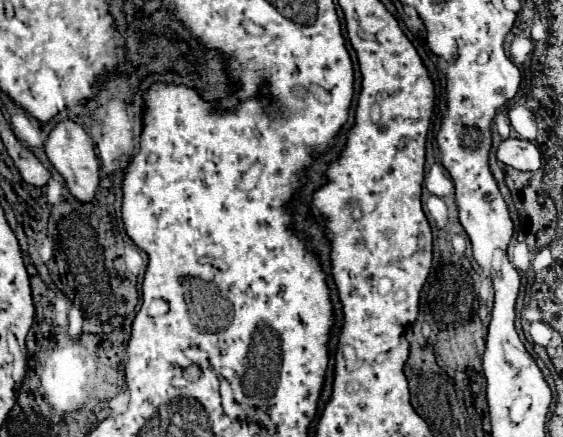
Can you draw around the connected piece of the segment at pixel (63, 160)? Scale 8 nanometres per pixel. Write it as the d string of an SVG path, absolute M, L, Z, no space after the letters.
M72 120L60 122L46 140L46 154L52 166L62 174L70 194L78 202L92 202L96 198L96 190L100 186L100 160L96 156L92 138L84 132L82 126L78 126Z

